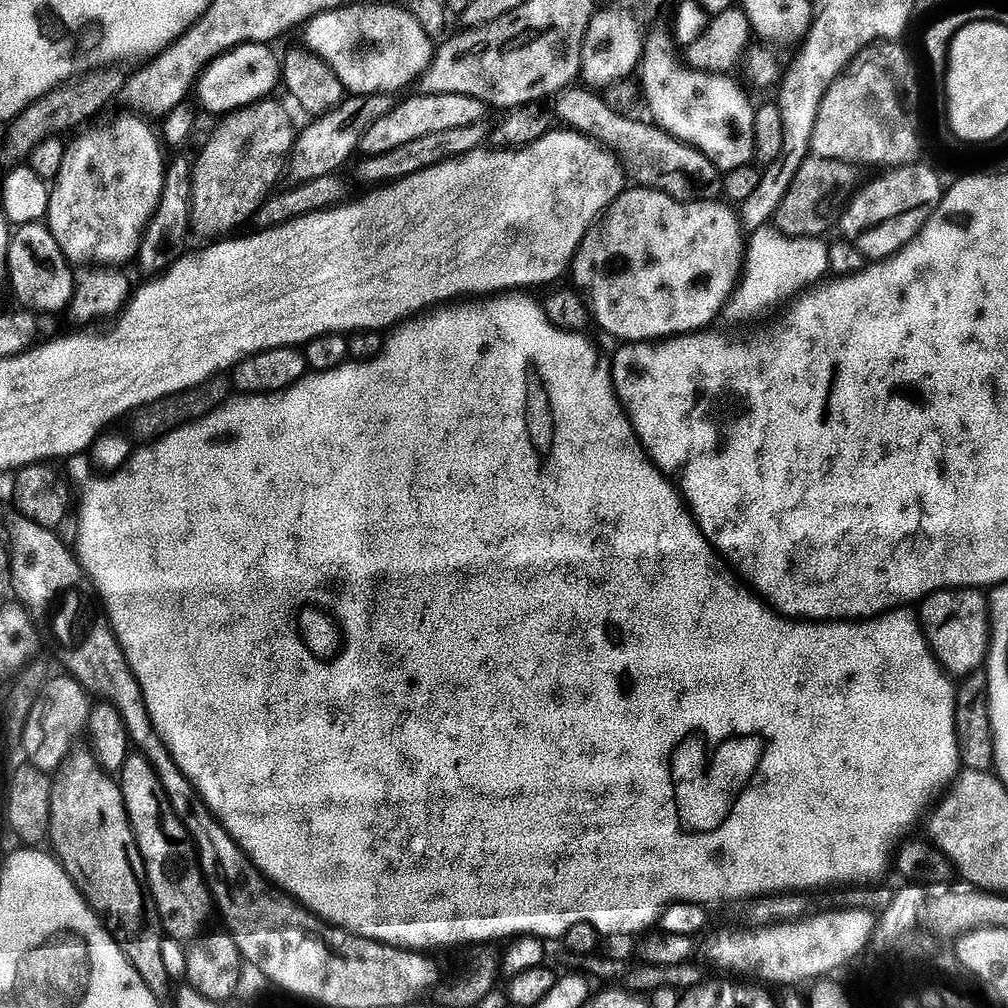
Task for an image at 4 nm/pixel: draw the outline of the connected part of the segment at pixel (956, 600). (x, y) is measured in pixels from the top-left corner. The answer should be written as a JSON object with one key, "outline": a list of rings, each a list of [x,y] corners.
{"outline":[[[950,588],[933,592],[919,605],[918,619],[932,655],[940,661],[941,668],[949,677],[971,676],[985,667],[990,643],[990,600],[983,591]]]}

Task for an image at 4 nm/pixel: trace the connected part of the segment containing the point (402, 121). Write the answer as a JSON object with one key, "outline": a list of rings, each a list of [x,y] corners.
{"outline":[[[446,93],[444,96],[414,94],[409,100],[402,101],[397,108],[378,115],[366,132],[360,135],[358,148],[361,153],[368,152],[369,157],[384,156],[387,152],[398,150],[398,146],[406,146],[406,142],[426,138],[426,134],[442,134],[442,130],[458,130],[458,126],[477,123],[484,111],[486,111],[485,103],[474,97],[459,96],[457,93]]]}

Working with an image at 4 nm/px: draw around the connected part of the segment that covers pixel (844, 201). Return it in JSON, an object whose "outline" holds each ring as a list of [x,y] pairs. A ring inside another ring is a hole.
{"outline":[[[809,155],[789,182],[789,188],[785,190],[785,197],[782,198],[774,217],[775,227],[787,236],[799,236],[802,229],[808,234],[824,234],[820,232],[826,231],[832,223],[835,225],[841,219],[849,201],[856,195],[861,183],[856,171],[857,165],[847,160]],[[800,224],[804,228],[800,228]]]}

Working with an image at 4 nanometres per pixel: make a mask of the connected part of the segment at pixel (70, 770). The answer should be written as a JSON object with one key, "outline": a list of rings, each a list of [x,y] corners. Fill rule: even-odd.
{"outline":[[[71,754],[63,767],[51,777],[48,831],[55,855],[71,880],[87,900],[92,911],[104,921],[126,958],[142,974],[154,998],[164,1006],[173,999],[172,976],[164,961],[165,933],[148,891],[148,875],[138,850],[132,823],[124,805],[117,777],[109,774],[96,755]]]}

